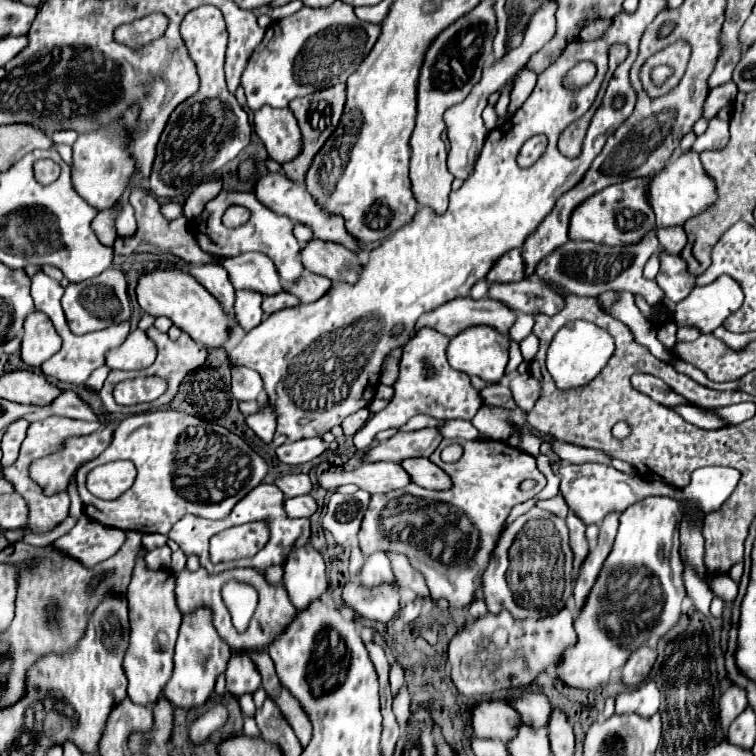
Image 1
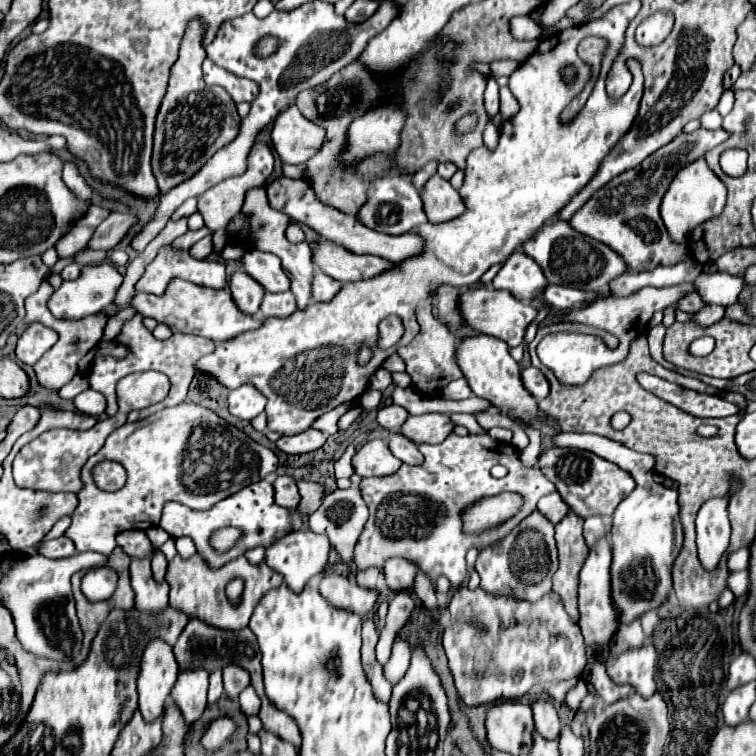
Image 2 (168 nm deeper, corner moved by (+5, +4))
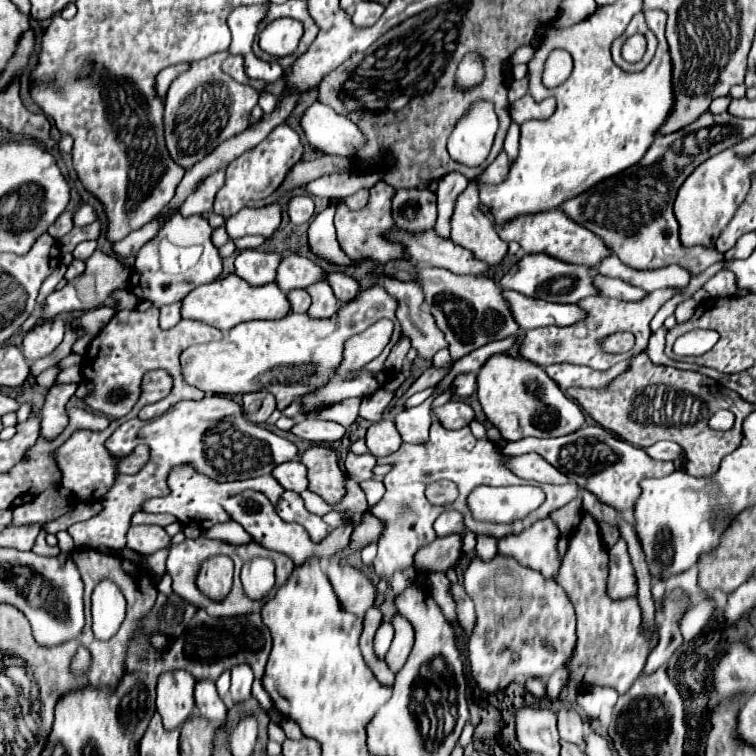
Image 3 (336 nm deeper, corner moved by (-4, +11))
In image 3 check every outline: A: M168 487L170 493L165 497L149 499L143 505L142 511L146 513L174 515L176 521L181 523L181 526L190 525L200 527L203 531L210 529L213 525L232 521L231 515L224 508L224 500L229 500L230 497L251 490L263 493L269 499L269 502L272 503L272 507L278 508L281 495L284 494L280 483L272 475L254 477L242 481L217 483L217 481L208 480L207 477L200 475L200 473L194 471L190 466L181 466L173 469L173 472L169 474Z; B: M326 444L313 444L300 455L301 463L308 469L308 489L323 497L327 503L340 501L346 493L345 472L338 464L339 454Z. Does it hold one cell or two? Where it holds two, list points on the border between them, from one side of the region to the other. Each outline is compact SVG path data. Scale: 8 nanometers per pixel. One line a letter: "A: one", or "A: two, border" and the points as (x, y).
A: one
B: one

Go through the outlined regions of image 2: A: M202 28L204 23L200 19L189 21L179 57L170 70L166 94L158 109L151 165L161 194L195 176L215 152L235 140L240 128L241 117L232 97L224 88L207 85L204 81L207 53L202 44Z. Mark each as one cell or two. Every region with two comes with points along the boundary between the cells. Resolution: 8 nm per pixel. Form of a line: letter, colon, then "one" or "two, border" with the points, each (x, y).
A: one

